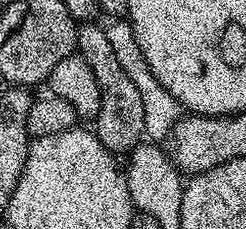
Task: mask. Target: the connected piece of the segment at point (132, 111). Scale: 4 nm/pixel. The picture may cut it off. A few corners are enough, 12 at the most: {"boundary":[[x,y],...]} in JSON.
{"boundary":[[96,21],[77,49],[99,80],[97,139],[114,156],[142,141],[143,100]]}

